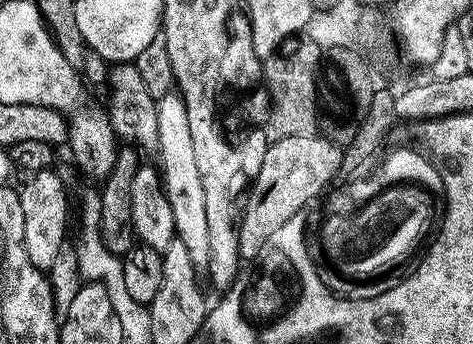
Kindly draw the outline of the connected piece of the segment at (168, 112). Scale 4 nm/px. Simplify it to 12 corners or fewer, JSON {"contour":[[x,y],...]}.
{"contour":[[157,100],[161,183],[197,269],[211,259],[185,101]]}

